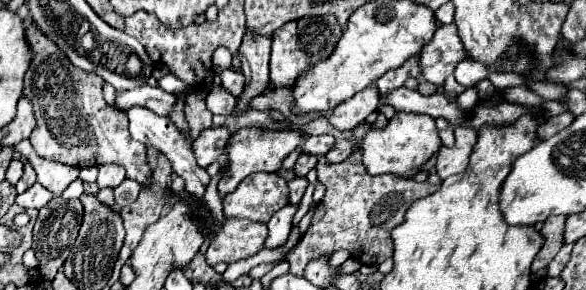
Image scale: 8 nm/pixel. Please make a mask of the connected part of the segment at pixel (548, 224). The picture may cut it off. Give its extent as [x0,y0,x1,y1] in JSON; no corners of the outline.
[533,215,565,271]

